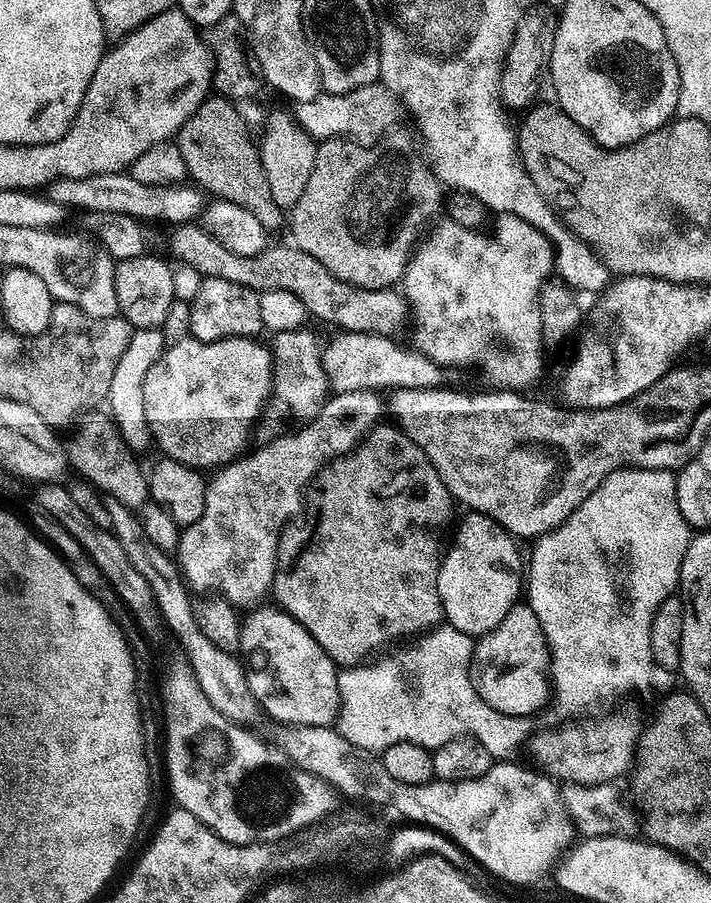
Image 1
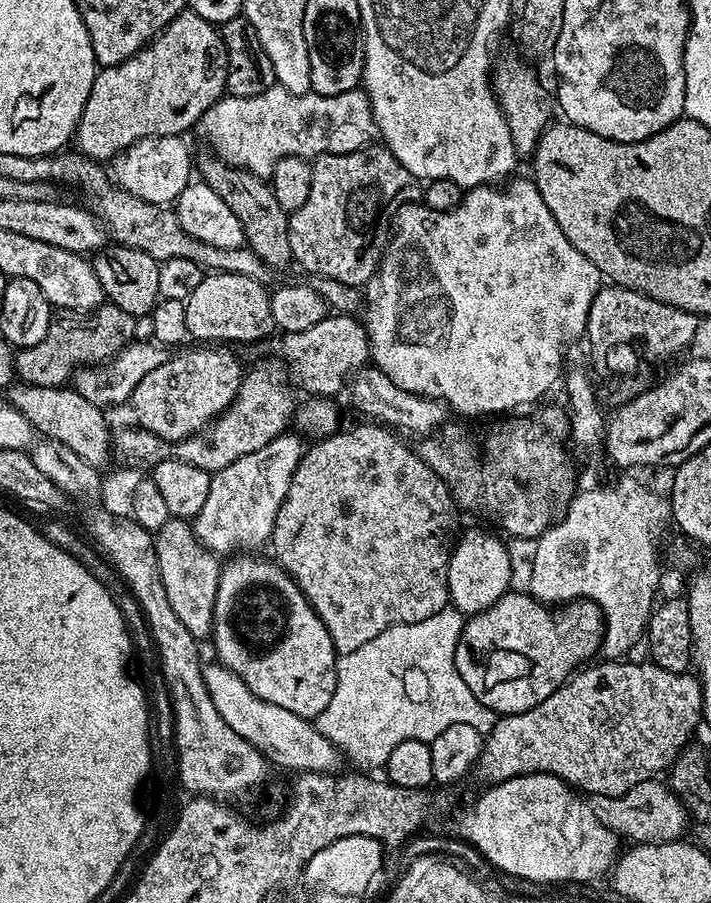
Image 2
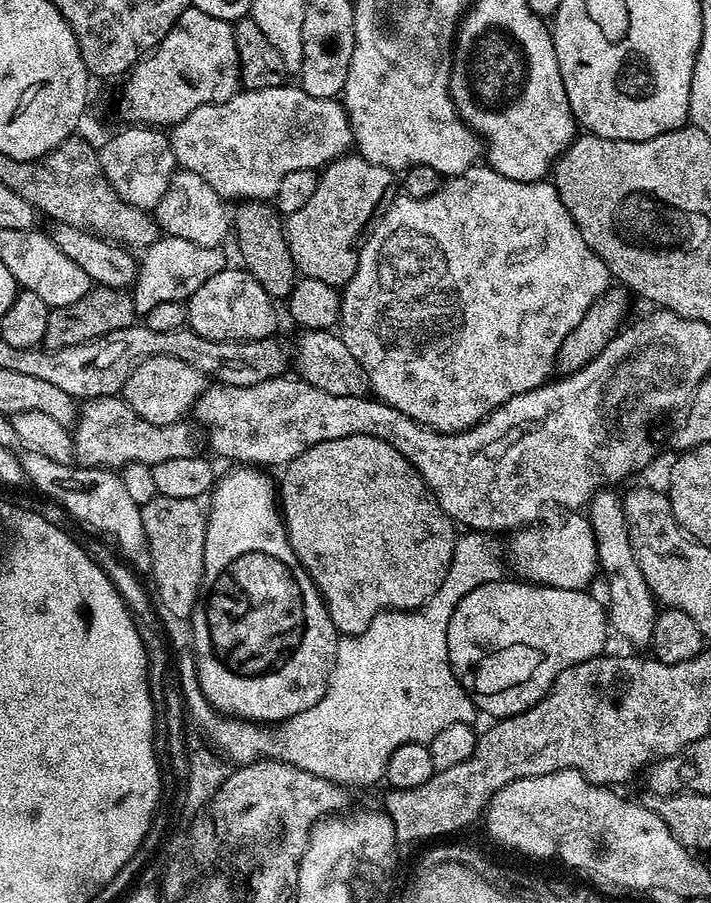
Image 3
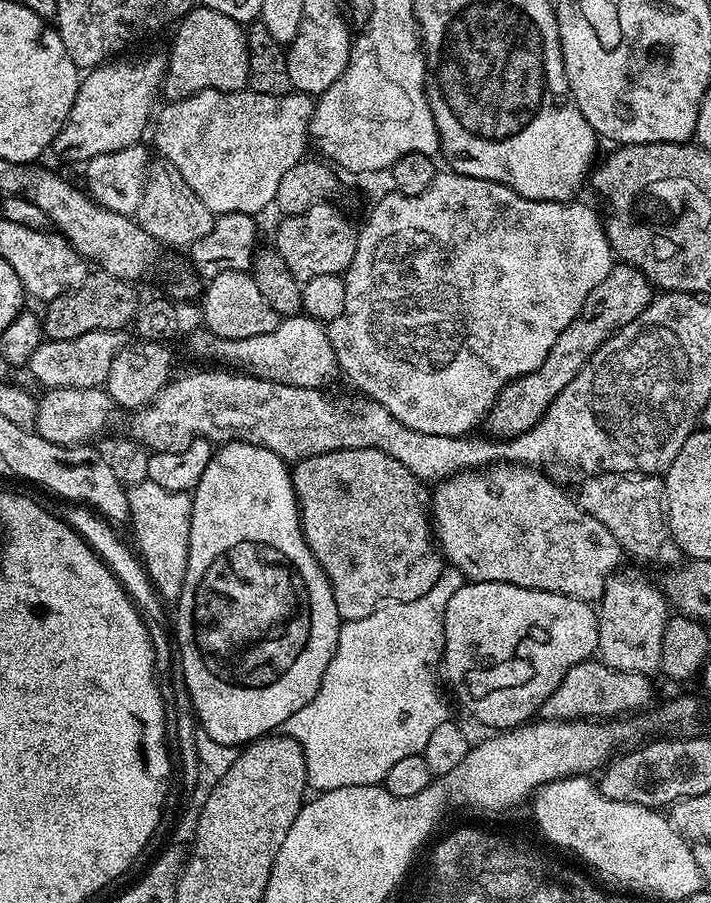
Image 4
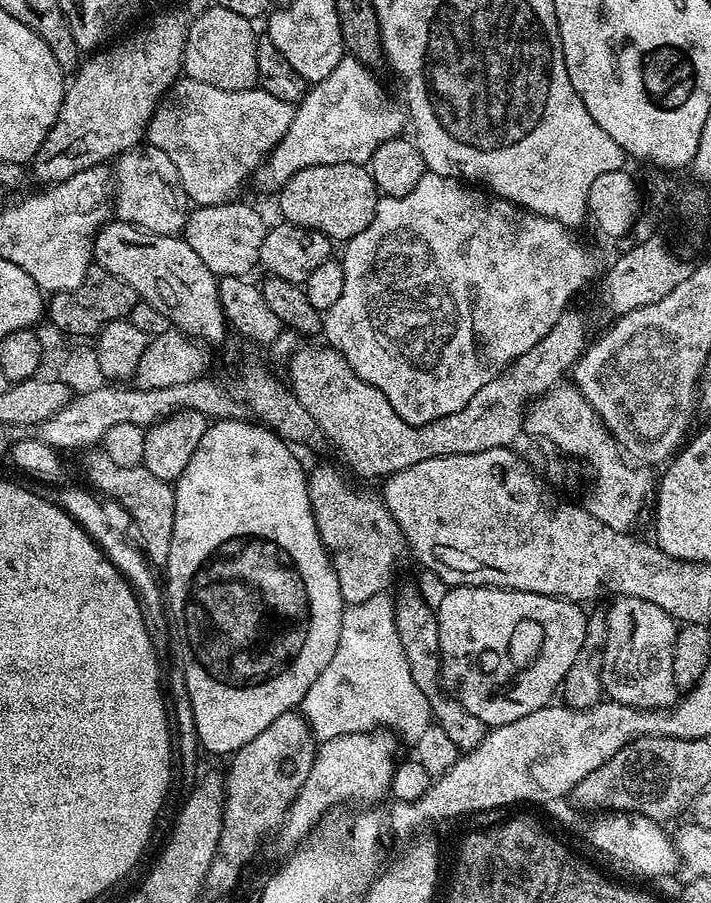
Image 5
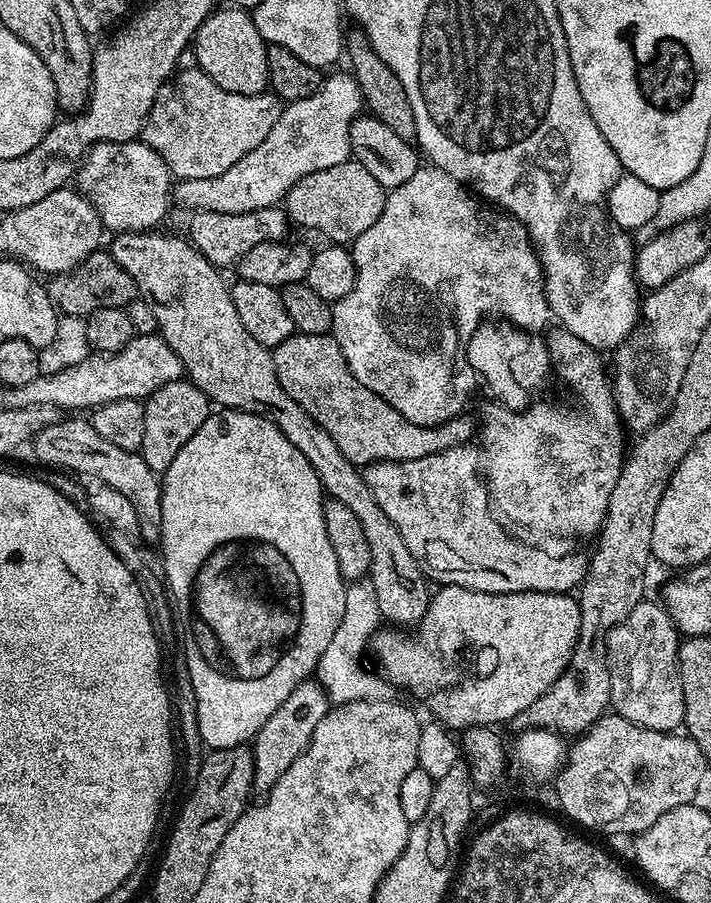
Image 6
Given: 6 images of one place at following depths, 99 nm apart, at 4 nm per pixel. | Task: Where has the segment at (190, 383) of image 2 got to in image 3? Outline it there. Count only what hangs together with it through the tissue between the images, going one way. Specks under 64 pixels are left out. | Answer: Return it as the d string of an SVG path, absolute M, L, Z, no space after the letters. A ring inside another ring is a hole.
M169 356L146 358L126 378L122 399L146 422L151 424L179 424L196 407L196 399L203 394L206 378L194 366Z

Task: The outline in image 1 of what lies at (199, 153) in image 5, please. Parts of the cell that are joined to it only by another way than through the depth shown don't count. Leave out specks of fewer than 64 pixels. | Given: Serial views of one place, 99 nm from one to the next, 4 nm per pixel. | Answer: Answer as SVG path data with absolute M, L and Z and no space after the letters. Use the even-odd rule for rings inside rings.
M375 83L362 86L350 94L329 96L321 94L308 104L299 105L300 118L298 124L313 140L335 140L343 138L352 140L356 144L379 144L392 128L396 115L401 115L402 108L396 95L385 84Z

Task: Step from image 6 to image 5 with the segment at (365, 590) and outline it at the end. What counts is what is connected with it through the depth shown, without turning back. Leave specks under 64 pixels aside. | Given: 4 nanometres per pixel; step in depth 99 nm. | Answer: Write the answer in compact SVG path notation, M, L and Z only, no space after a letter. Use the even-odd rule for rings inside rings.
M379 592L374 598L366 598L366 602L345 607L338 650L334 650L334 658L330 658L326 670L318 674L314 686L306 690L302 705L302 714L317 741L338 738L342 734L387 730L398 733L401 741L412 742L433 723L432 707L426 694L422 694L414 678L410 678L410 662L406 662L394 626L395 613L394 600L388 592ZM404 715L408 715L412 728L399 732Z

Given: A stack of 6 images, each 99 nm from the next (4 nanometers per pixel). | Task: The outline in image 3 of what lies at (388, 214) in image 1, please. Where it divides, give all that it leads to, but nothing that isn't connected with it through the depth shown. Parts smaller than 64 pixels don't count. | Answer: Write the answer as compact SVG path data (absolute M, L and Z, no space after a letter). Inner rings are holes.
M345 154L319 173L316 189L306 206L283 217L290 258L294 258L301 277L318 278L318 282L326 282L337 290L343 289L350 278L354 278L362 237L385 203L384 195L392 184L392 176L393 169L378 166L359 154Z

